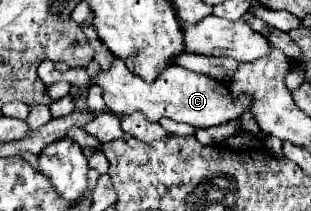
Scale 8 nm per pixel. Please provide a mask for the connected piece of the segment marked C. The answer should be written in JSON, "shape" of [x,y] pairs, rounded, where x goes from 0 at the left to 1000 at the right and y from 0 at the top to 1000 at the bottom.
{"shape":[[[367,280],[367,299],[341,336],[322,327],[309,365],[289,365],[277,327],[219,327],[206,336],[206,355],[232,374],[225,403],[244,422],[283,431],[296,403],[315,403],[328,422],[328,460],[347,517],[386,555],[418,545],[431,526],[457,526],[482,573],[547,555],[579,583],[611,583],[617,602],[682,602],[765,564],[804,507],[804,469],[791,469],[791,450],[778,450],[778,469],[746,469],[727,403],[707,403],[695,374],[617,346],[572,308],[534,318],[489,393],[424,346],[386,280]]]}

